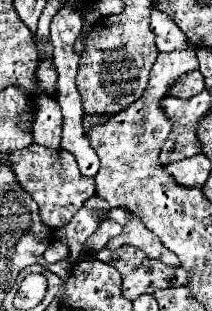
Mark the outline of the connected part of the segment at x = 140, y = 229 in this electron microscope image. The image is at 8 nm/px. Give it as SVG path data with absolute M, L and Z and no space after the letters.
M134 217L126 227L124 227L124 233L120 233L118 237L110 239L106 243L108 249L118 249L122 245L132 245L132 247L138 247L142 249L146 255L150 255L152 259L158 259L170 267L176 267L178 265L178 257L166 249L162 245L162 241L158 241L158 237L154 237L154 233L150 233L142 221L138 221L138 217Z

